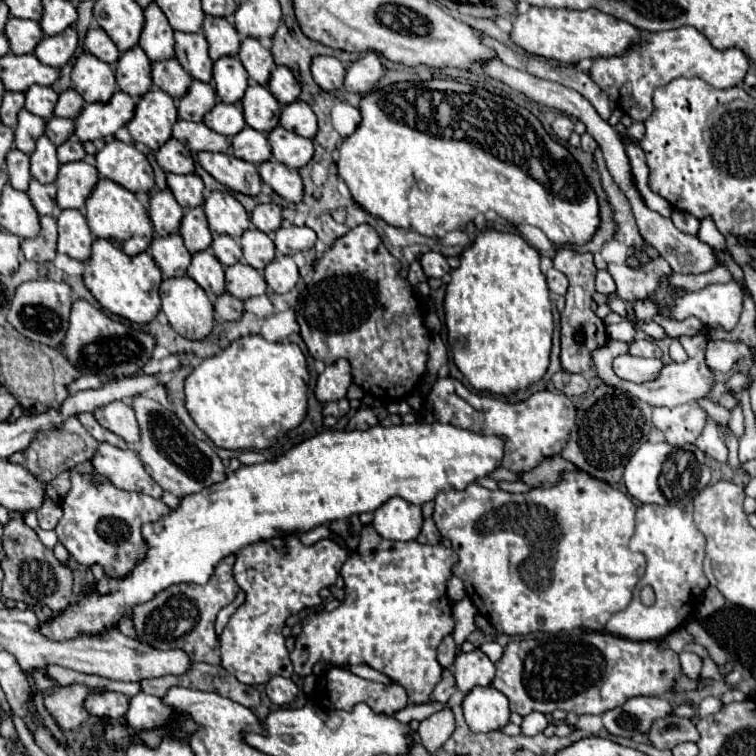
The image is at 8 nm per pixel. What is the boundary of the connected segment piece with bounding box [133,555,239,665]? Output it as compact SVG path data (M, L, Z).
M229 555L215 567L215 573L209 579L209 583L173 585L155 595L155 599L151 599L149 603L133 607L133 623L137 629L137 639L157 649L183 649L187 651L191 661L205 661L219 665L221 655L219 655L219 641L215 635L215 617L219 609L229 605L239 593L239 587L233 579L233 563L235 555Z

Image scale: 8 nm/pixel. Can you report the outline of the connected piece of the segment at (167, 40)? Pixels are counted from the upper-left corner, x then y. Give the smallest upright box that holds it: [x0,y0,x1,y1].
[139,3,173,61]

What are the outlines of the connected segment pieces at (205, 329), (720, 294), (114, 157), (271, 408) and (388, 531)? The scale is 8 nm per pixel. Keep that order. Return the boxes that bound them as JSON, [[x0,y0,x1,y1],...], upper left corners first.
[[159,277,213,339],[653,277,743,331],[95,139,153,191],[185,335,307,451],[373,497,423,541]]

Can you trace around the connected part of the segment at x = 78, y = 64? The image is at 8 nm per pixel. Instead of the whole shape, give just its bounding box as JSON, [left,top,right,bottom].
[71,51,117,101]

